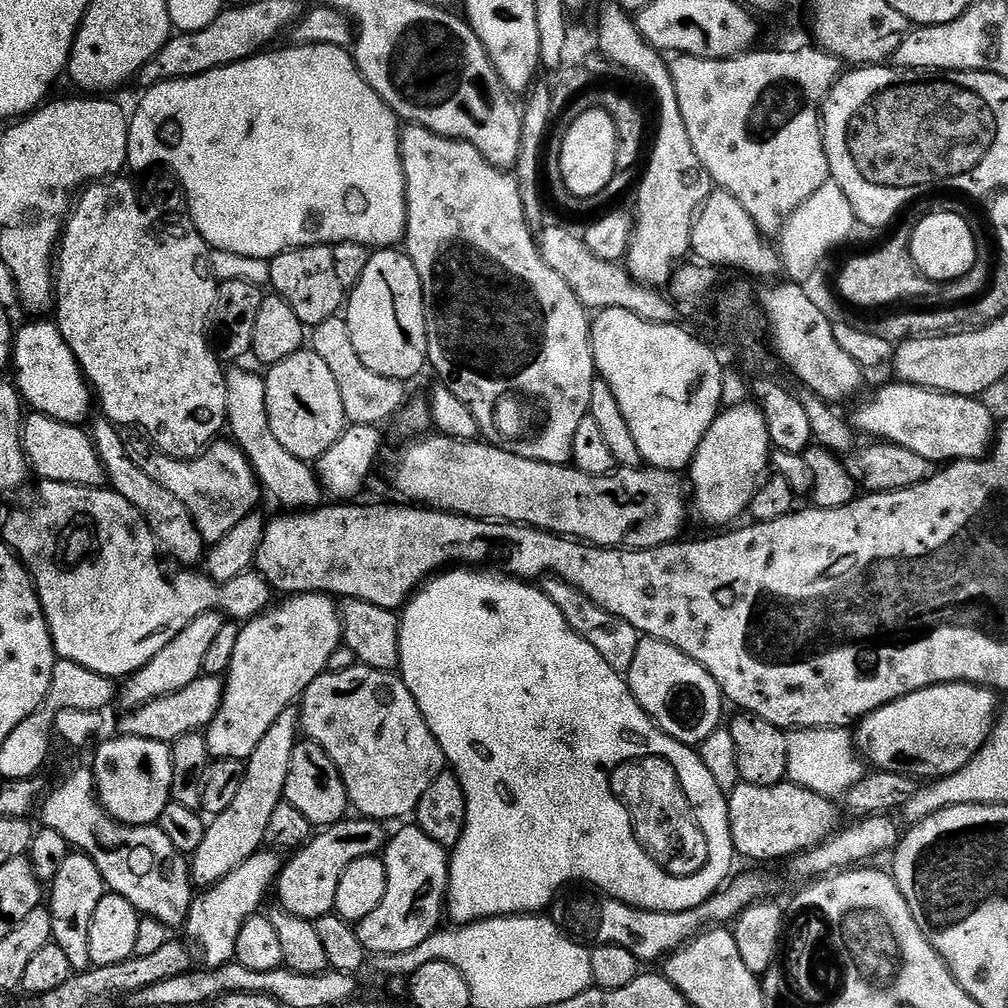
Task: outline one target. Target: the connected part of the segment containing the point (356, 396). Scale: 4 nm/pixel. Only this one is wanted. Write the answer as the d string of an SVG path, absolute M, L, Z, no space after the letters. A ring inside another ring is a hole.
M343 315L331 316L326 322L315 325L310 332L310 348L330 366L330 371L334 374L334 382L338 382L338 391L342 394L342 406L344 407L344 419L348 424L375 424L383 425L383 420L388 420L392 415L399 413L405 407L404 400L405 385L399 380L382 378L382 374L374 374L362 358L358 358L358 350L354 350L354 342L350 339L350 326Z

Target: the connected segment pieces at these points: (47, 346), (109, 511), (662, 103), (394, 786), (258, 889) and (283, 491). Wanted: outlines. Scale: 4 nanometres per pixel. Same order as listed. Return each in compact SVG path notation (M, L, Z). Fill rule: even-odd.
M55 323L17 327L12 341L14 383L20 399L32 412L40 412L67 424L83 425L89 419L88 407L94 404L90 385L76 361L76 355L56 329Z
M53 480L39 486L40 497L33 508L5 518L2 540L28 571L59 659L78 662L78 666L109 678L123 678L146 666L170 638L202 614L217 611L233 621L247 622L269 607L269 586L255 571L217 582L196 570L167 568L147 522L111 487L87 488Z
M608 2L601 10L600 21L595 21L594 27L600 43L599 55L604 55L610 63L625 68L630 75L637 76L656 99L656 141L653 144L651 141L650 151L646 156L648 169L645 170L644 177L640 180L640 189L636 192L636 212L634 211L632 242L628 246L626 257L626 271L636 283L660 290L671 281L672 273L687 257L684 255L689 255L692 223L696 221L696 213L712 195L714 185L708 171L698 162L694 146L690 146L686 122L682 122L682 110L678 110L678 96L674 90L669 61L642 38L629 9L620 8L614 2Z
M357 666L341 672L325 671L304 691L298 704L300 713L300 732L311 743L317 744L326 752L330 762L338 770L348 791L348 802L356 808L361 817L389 822L399 816L411 817L416 811L426 786L442 770L440 743L434 738L414 694L404 685L399 675L383 672L377 668Z
M271 850L255 852L238 870L230 870L226 878L222 878L217 884L205 888L193 899L188 907L188 919L186 929L188 936L200 947L200 956L207 967L220 968L224 964L230 964L236 958L236 946L238 934L242 932L242 926L261 911L260 903L264 895L273 891L279 877L282 860L277 853Z
M231 372L227 373L228 381L226 382L226 410L228 418L227 427L232 428L230 433L231 439L237 446L243 450L252 468L256 471L256 476L260 479L260 487L276 504L281 504L284 510L311 510L321 503L322 485L314 471L313 465L306 460L294 458L282 442L278 442L274 430L270 430L270 414L266 414L266 386L264 385L264 376L258 374L255 376L252 372Z

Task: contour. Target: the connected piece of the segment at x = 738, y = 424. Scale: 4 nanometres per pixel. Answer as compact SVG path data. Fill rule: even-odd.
M745 402L733 408L725 407L710 426L703 446L690 465L691 515L693 512L702 523L709 524L712 530L735 525L735 520L747 513L753 494L762 477L769 471L773 451L770 430L759 406Z

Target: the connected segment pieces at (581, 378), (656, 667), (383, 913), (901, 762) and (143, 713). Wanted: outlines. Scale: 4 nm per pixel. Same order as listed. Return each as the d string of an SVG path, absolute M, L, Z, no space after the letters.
M408 124L400 129L400 157L402 158L402 170L406 178L406 226L404 227L404 238L402 241L403 251L407 252L410 262L414 262L414 270L418 270L418 278L422 282L422 294L424 295L424 317L426 318L426 334L428 335L428 364L437 372L439 383L445 384L450 390L454 390L454 394L458 394L458 398L462 398L462 402L466 402L466 406L470 406L470 410L474 414L474 418L478 422L483 439L488 441L492 436L492 404L496 400L496 396L500 396L502 392L506 392L508 388L526 388L530 392L542 394L552 406L552 420L548 426L548 432L544 434L544 440L540 444L530 444L522 448L522 458L530 458L536 460L542 458L542 462L550 462L551 464L567 464L573 463L572 455L574 454L574 433L578 430L578 426L582 423L582 418L589 416L588 407L590 406L590 390L594 390L594 382L598 378L596 371L596 363L594 362L594 354L592 353L592 320L590 319L589 309L585 308L581 300L574 294L574 290L570 290L570 286L566 286L566 282L562 282L560 275L555 270L550 270L550 266L546 266L546 262L540 253L540 246L537 237L534 235L533 229L529 227L527 218L524 216L521 195L518 192L518 182L515 175L511 171L503 168L496 168L489 162L478 150L474 150L472 144L467 144L465 140L451 140L445 136L434 134L430 130L420 127L419 124Z
M644 636L638 642L638 650L634 650L634 662L630 662L630 670L626 674L628 689L642 706L642 710L656 725L670 738L689 746L700 746L703 740L712 740L716 729L721 727L720 715L724 712L726 701L724 693L720 691L718 682L710 678L710 674L694 658L682 654L674 646L656 640L652 636Z
M409 826L393 840L391 837L386 844L386 863L386 898L382 898L374 914L355 925L365 953L376 952L377 957L402 954L414 950L414 946L422 946L441 927L440 919L445 919L448 899L449 853L421 828Z
M935 684L914 694L906 694L864 717L855 729L854 743L859 755L881 772L913 776L920 782L949 776L971 762L988 740L1002 708L996 699L998 696L993 689L979 688L976 684Z
M201 674L197 680L182 690L174 690L162 698L154 698L134 710L123 713L119 718L119 735L130 738L150 738L154 742L162 742L171 746L175 740L191 732L204 732L212 723L214 714L218 712L224 697L224 676L205 676Z

